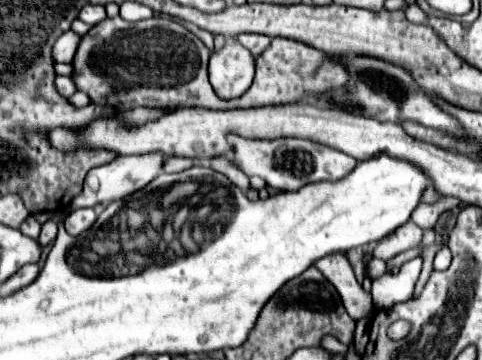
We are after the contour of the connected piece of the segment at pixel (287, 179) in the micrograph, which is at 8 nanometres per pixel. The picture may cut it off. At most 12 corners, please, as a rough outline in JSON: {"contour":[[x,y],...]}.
{"contour":[[238,139],[234,161],[278,191],[344,179],[350,155],[296,141],[248,155]]}

